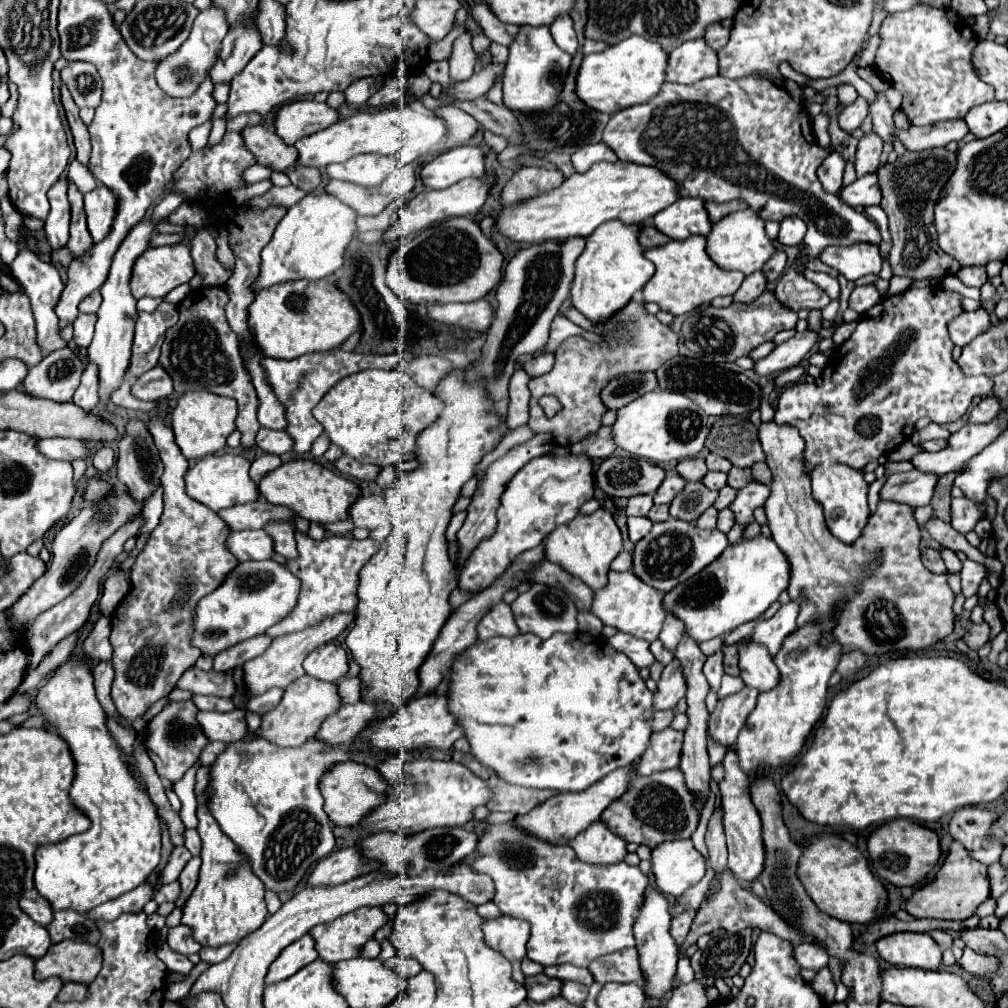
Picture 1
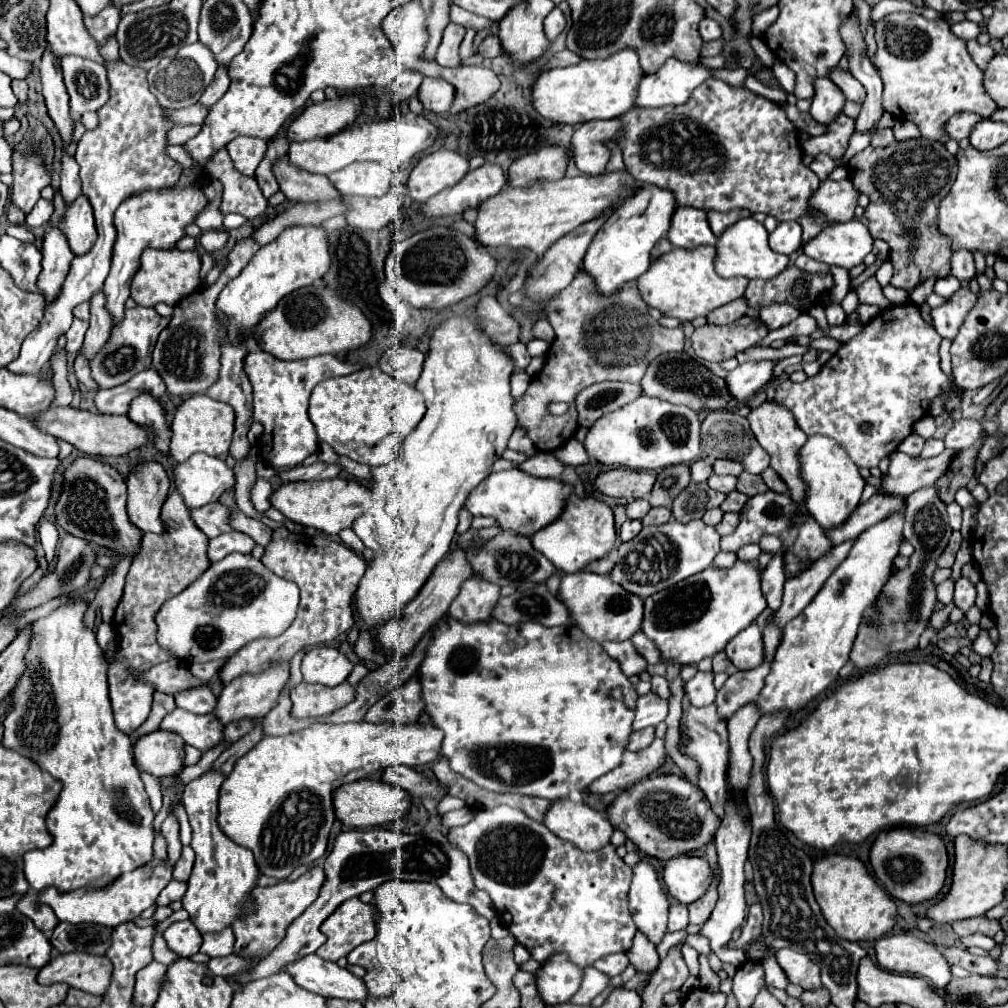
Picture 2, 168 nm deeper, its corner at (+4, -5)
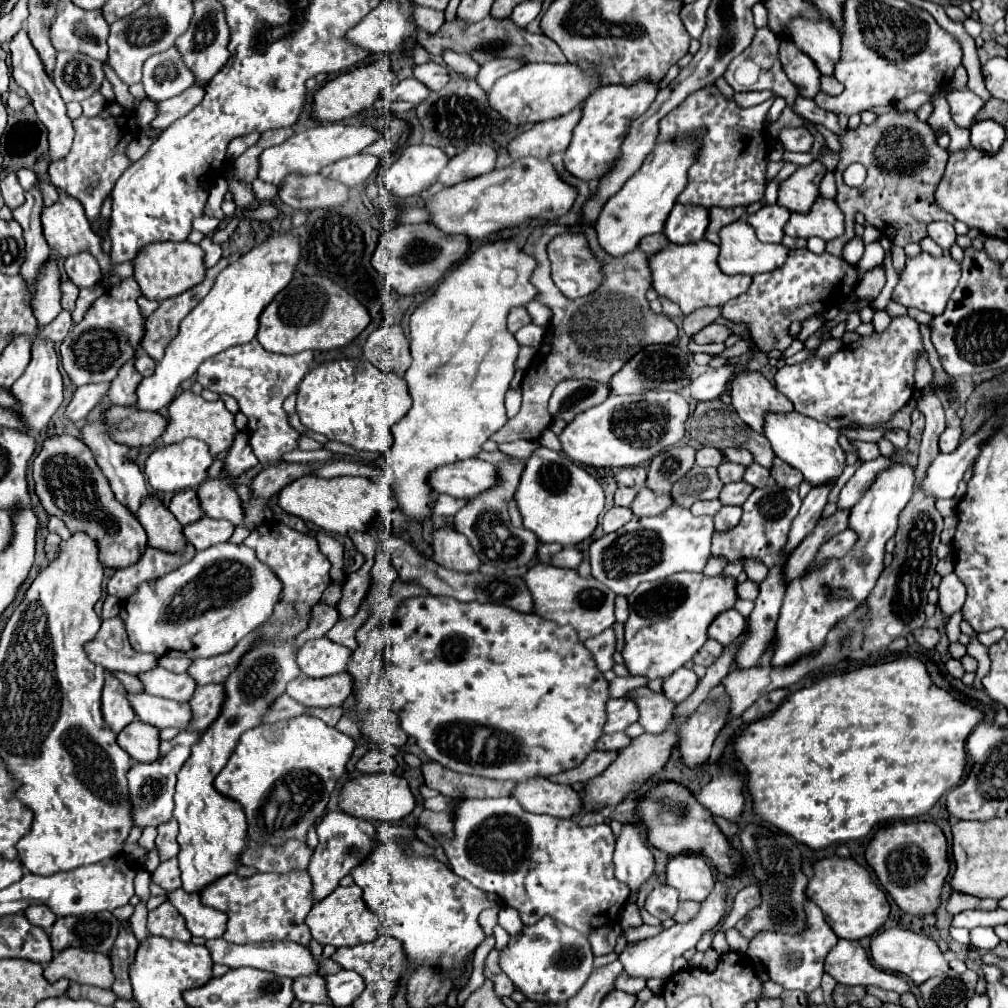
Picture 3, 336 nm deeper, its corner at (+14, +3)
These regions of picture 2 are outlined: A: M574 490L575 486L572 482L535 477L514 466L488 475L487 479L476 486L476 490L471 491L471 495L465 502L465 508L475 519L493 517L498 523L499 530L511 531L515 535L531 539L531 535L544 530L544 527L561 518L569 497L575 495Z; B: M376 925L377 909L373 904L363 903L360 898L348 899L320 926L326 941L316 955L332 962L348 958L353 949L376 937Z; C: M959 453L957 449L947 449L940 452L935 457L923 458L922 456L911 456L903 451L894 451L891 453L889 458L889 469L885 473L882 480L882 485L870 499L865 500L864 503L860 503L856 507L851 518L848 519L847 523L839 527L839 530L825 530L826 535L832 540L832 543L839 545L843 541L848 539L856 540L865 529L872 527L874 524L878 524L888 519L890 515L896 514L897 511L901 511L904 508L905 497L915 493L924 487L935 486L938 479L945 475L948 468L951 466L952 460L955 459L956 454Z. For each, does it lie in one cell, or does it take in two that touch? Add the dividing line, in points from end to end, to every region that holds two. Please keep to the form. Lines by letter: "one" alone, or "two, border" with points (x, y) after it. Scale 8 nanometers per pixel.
A: one
B: one
C: two, border (878, 490), (899, 494), (904, 498)

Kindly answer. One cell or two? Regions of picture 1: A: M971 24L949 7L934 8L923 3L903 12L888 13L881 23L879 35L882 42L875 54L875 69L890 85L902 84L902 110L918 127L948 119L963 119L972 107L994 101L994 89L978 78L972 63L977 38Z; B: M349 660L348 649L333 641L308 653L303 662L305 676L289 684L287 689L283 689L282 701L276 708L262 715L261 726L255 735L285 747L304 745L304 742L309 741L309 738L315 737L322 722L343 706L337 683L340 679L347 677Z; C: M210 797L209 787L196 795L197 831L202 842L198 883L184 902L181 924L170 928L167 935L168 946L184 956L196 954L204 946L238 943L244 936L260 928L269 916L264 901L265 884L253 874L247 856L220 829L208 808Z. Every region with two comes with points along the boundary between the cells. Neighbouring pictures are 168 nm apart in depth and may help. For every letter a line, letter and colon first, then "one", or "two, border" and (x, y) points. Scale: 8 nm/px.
A: one
B: two, border (305, 675), (321, 679), (336, 683)
C: two, border (181, 923), (191, 930), (192, 936), (203, 946)

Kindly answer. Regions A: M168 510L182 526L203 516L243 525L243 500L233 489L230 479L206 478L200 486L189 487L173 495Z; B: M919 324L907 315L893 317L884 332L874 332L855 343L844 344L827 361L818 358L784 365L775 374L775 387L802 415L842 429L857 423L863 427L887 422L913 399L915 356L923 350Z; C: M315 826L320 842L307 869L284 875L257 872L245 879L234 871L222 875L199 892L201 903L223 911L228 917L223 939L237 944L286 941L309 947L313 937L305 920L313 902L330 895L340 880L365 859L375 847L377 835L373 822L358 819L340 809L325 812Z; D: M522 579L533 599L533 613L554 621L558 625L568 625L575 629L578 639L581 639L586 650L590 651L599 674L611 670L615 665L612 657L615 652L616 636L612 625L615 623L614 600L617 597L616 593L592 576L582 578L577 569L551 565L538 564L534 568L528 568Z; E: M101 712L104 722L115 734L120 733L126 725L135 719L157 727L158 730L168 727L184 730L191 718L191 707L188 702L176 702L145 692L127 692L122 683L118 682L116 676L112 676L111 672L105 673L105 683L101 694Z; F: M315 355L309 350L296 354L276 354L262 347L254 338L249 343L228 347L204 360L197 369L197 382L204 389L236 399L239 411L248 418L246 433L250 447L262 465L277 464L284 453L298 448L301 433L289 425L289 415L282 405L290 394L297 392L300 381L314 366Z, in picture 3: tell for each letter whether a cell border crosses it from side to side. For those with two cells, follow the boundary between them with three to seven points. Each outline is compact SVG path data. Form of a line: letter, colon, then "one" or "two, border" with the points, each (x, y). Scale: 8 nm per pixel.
A: two, border (196, 487), (196, 496), (203, 515)
B: one
C: two, border (307, 869), (312, 884), (311, 895), (313, 901)
D: two, border (611, 628), (608, 627), (583, 641)
E: two, border (127, 692), (125, 694), (126, 700), (136, 718)
F: one

